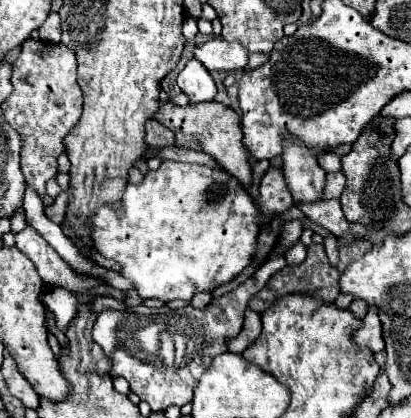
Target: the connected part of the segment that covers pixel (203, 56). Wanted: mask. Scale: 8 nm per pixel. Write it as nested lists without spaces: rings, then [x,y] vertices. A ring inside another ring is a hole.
[[[213,38],[201,46],[195,48],[195,58],[207,68],[207,70],[245,70],[249,62],[249,52],[243,48],[239,40],[225,40],[225,38]]]

